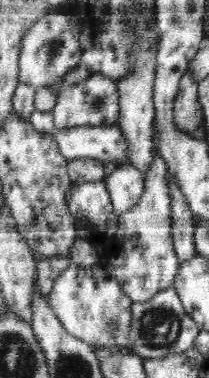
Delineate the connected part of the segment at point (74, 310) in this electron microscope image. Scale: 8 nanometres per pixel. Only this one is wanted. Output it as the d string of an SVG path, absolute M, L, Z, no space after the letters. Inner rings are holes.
M72 264L56 278L52 292L46 299L59 323L73 337L84 341L91 348L121 348L121 350L96 350L96 352L126 352L135 356L134 343L130 340L132 301L121 289L120 283L110 277L101 264L92 269Z

